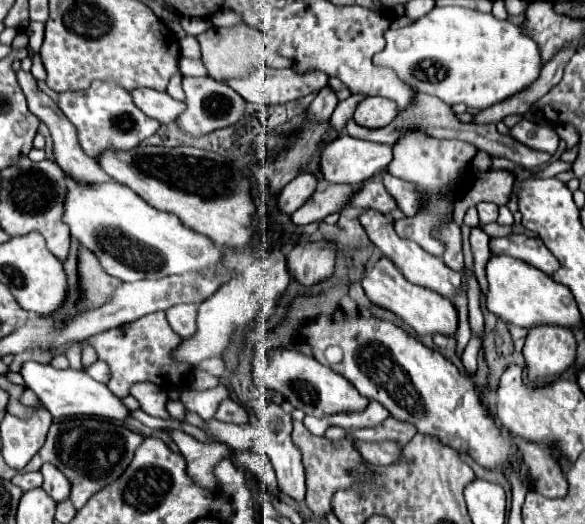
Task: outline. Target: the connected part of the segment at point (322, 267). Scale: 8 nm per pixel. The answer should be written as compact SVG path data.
M330 240L306 242L304 246L294 246L288 256L288 272L300 286L320 284L334 274L334 250L336 244Z

